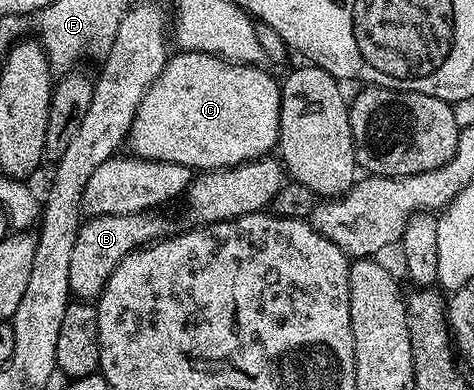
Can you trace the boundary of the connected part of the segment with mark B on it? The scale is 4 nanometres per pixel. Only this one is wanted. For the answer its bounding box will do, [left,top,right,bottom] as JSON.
[65,166,271,306]

